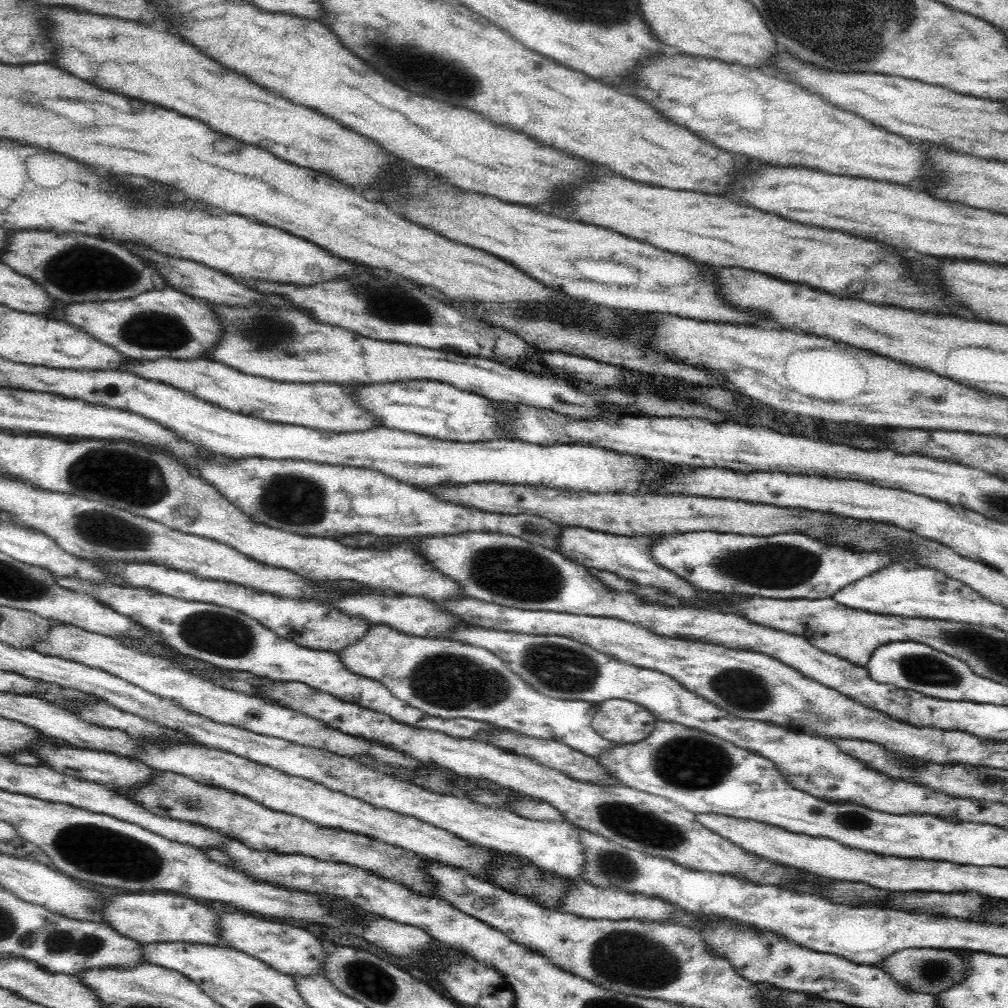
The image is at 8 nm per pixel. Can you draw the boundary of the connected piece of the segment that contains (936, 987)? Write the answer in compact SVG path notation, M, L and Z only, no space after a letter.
M905 948L903 951L895 952L879 962L879 968L883 972L890 973L889 976L898 983L910 985L910 989L918 993L939 995L952 986L960 983L965 978L964 965L954 951L937 948Z

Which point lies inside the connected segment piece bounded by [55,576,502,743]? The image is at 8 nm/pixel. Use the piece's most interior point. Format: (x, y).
(229, 639)

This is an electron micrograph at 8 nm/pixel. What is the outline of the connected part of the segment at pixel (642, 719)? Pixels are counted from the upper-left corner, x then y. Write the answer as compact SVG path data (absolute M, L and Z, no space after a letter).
M622 699L601 703L591 727L602 738L620 744L634 744L650 736L657 718L649 710Z

